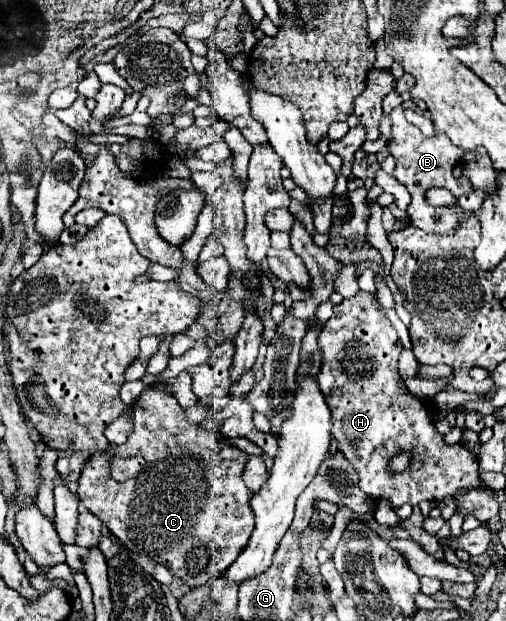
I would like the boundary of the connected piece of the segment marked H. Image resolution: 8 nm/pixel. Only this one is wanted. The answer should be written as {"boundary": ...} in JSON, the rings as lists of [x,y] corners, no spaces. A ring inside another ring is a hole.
{"boundary":[[[359,290],[353,298],[347,298],[339,306],[335,306],[333,316],[325,322],[319,334],[319,344],[323,348],[323,364],[321,364],[317,382],[325,396],[327,406],[331,408],[333,438],[339,442],[339,452],[359,474],[359,488],[367,496],[375,500],[387,500],[391,508],[397,510],[403,504],[417,506],[423,500],[435,502],[445,496],[453,496],[457,488],[485,488],[485,486],[477,486],[479,476],[477,476],[475,454],[461,442],[447,444],[443,440],[443,434],[435,426],[437,410],[427,406],[425,400],[399,390],[397,384],[401,382],[401,376],[399,376],[397,360],[403,346],[387,314],[383,312],[383,306],[379,304],[377,294]],[[399,450],[411,450],[411,454],[415,454],[415,470],[411,470],[411,474],[395,474],[395,478],[391,478],[391,474],[387,474],[387,462]]]}

